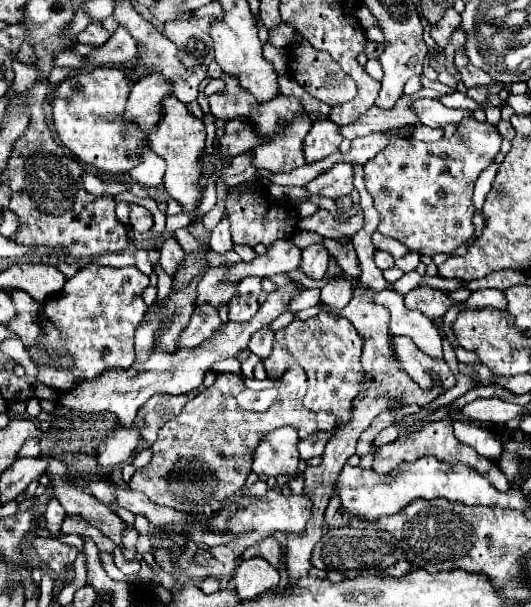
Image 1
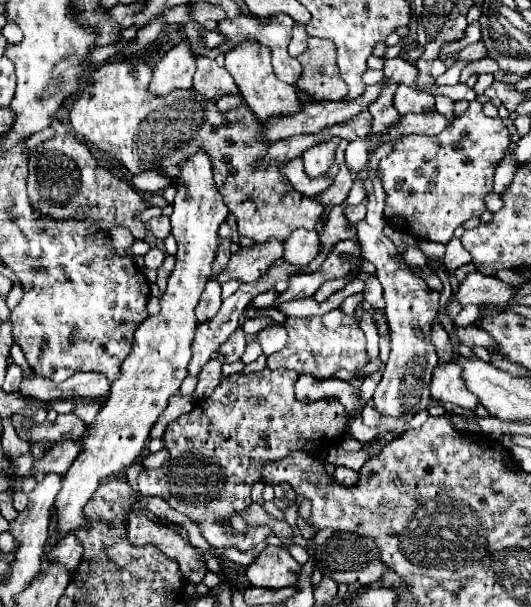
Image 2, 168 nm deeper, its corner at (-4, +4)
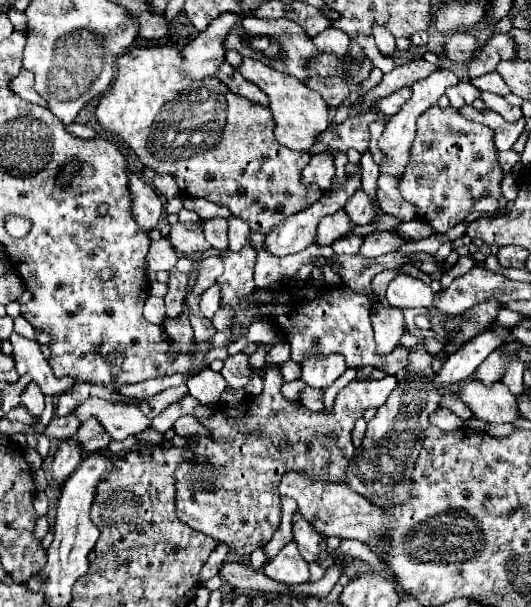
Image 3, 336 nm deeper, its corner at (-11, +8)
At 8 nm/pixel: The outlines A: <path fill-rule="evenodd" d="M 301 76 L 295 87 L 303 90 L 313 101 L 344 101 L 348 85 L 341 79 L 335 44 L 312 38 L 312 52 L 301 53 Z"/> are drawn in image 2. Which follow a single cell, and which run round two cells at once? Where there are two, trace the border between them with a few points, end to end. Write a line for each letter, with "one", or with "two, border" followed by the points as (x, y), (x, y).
A: one

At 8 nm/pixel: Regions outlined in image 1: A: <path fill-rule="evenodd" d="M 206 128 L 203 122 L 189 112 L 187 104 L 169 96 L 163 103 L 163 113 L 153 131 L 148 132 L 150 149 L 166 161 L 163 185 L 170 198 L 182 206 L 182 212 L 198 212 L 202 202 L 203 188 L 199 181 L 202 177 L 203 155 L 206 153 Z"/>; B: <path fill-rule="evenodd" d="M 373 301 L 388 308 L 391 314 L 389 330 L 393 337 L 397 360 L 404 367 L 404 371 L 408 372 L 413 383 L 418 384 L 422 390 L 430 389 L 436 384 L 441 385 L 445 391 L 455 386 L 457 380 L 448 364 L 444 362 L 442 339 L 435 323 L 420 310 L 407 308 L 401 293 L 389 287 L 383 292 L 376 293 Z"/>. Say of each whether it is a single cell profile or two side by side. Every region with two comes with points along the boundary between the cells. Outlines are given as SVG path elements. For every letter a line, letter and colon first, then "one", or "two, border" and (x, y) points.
A: one
B: two, border (393, 337), (395, 335), (405, 335), (425, 354), (433, 358), (443, 359)

